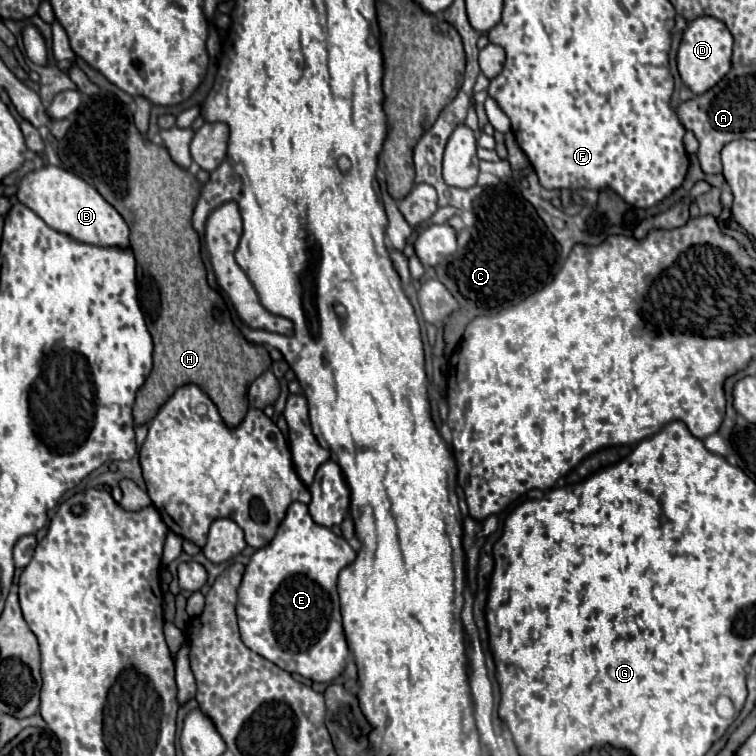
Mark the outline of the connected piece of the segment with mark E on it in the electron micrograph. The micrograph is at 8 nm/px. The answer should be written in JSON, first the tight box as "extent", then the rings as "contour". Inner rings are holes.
{"extent":[236,502,356,682],"contour":[[[292,502],[276,536],[252,554],[244,570],[236,604],[242,642],[282,670],[298,672],[314,682],[336,680],[348,656],[336,578],[352,558],[356,552],[342,536],[312,522],[306,504]]]}

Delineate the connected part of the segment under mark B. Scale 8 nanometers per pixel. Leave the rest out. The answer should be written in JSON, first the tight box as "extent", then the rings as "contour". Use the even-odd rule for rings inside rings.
{"extent":[16,166,128,250],"contour":[[[42,166],[30,174],[26,174],[20,182],[16,198],[28,206],[32,212],[36,212],[50,228],[56,232],[68,234],[70,238],[90,244],[90,246],[114,246],[126,250],[128,244],[128,226],[124,218],[116,212],[114,206],[110,206],[96,188],[86,184],[76,174],[62,170],[58,166]]]}

